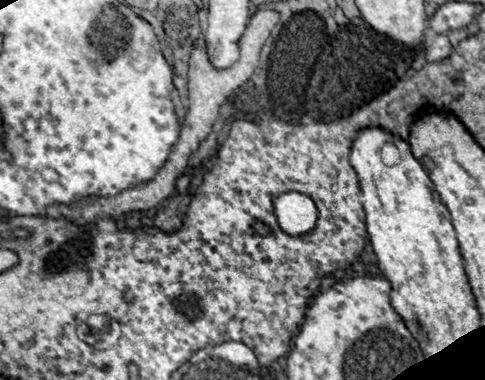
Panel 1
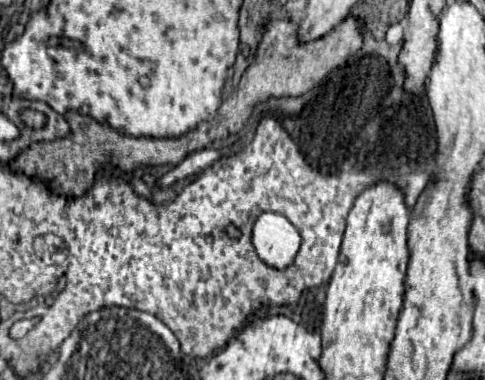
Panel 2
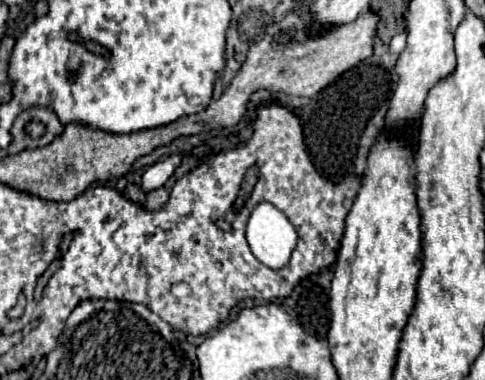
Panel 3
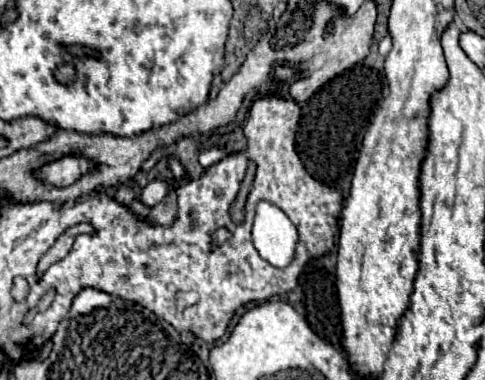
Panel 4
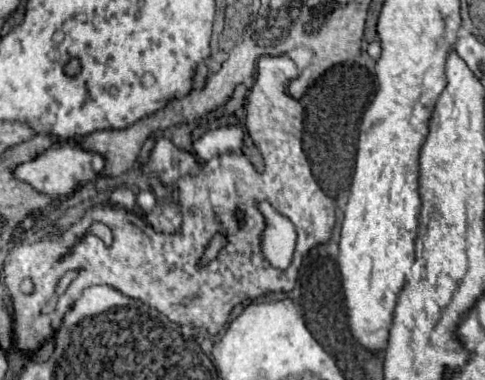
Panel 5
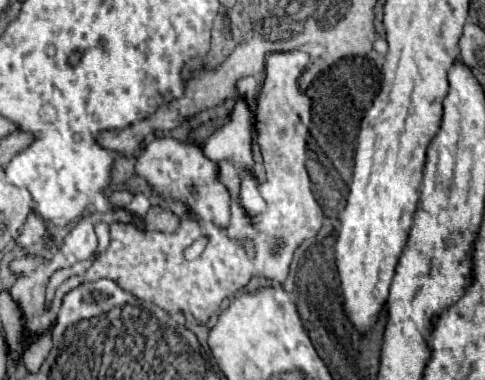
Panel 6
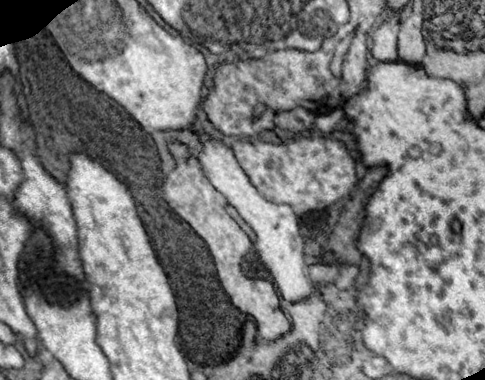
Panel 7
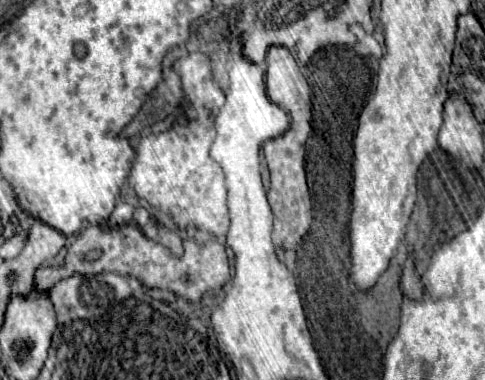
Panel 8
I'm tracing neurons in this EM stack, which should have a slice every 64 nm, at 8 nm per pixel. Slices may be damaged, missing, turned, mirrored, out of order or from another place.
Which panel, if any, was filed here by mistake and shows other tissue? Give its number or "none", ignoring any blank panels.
none

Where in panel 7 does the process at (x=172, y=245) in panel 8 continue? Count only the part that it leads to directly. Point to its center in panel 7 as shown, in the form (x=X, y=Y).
(x=299, y=120)

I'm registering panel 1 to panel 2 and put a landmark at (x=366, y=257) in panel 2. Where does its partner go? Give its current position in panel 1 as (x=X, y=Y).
(x=386, y=187)

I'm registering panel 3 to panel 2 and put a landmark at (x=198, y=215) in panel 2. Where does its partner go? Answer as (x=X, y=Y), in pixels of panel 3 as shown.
(x=194, y=210)

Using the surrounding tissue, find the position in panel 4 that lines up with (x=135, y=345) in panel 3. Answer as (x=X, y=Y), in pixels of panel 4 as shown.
(x=145, y=350)

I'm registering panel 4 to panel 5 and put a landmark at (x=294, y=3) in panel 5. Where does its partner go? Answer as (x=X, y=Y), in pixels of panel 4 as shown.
(x=313, y=5)

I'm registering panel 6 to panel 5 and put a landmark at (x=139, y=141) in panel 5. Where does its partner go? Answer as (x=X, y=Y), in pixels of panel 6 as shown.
(x=142, y=144)

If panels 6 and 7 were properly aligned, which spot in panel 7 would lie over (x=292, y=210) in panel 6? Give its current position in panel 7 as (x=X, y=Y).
(x=190, y=196)

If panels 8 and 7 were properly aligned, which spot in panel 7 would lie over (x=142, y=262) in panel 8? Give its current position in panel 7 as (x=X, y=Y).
(x=293, y=78)

